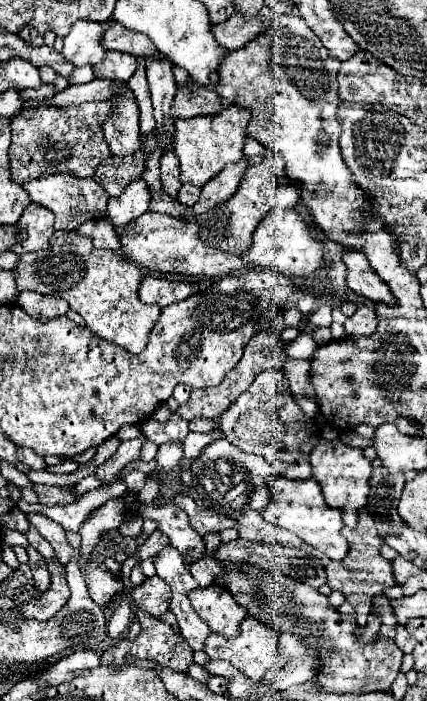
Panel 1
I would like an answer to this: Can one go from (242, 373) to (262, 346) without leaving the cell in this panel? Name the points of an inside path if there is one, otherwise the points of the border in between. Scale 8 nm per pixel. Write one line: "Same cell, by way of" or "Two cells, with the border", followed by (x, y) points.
Same cell, by way of (248, 353)

